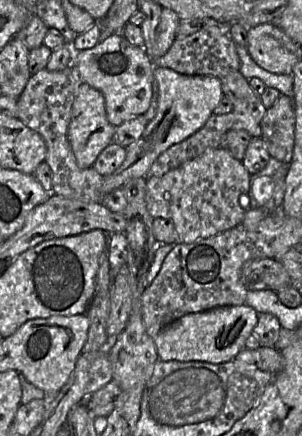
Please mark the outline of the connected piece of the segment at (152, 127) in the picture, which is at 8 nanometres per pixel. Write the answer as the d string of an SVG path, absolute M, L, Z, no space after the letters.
M156 67L154 77L159 91L155 117L147 123L139 140L125 148L126 157L122 165L112 174L103 176L100 188L103 196L121 188L129 179L146 177L151 165L164 151L186 140L205 125L224 96L220 79L214 76L191 76L169 68Z

